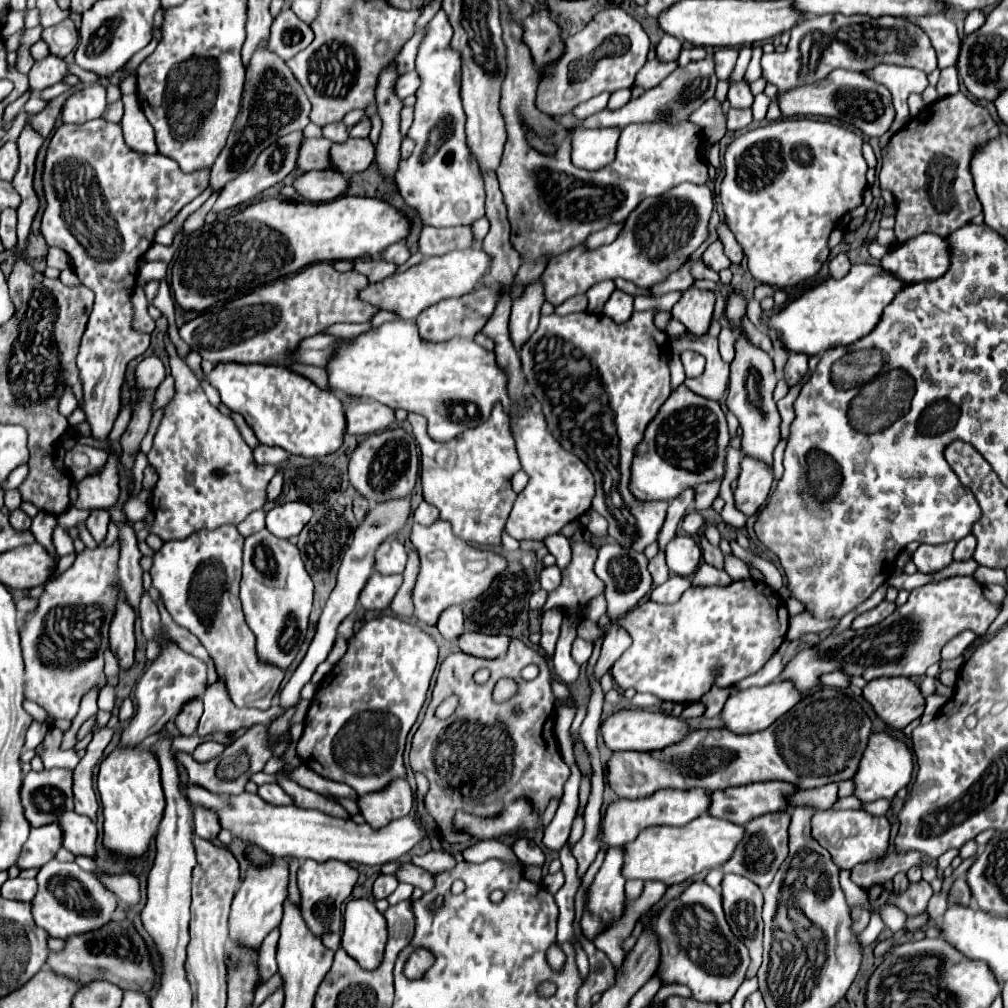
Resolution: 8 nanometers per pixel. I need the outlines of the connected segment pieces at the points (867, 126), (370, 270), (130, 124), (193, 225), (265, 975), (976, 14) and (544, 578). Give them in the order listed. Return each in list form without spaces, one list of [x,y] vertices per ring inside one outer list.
[[[832,70],[822,82],[812,82],[810,86],[798,86],[798,90],[786,90],[786,94],[780,94],[776,100],[782,116],[786,118],[788,116],[836,118],[840,122],[856,126],[868,138],[886,134],[896,118],[890,90],[886,90],[886,86],[878,82],[872,82],[864,74],[852,70]]]
[[[374,258],[374,260],[358,260],[354,270],[362,272],[370,282],[380,282],[384,280],[386,276],[394,274],[398,270],[396,264],[392,262],[386,262],[386,260],[380,260],[380,258]]]
[[[126,76],[120,82],[122,90],[122,102],[124,102],[124,118],[122,118],[122,130],[124,130],[124,140],[132,150],[144,152],[144,154],[156,154],[156,140],[154,140],[154,130],[146,116],[142,114],[138,100],[136,100],[136,78]]]
[[[212,194],[194,214],[190,214],[190,216],[186,218],[186,222],[184,222],[184,234],[186,234],[186,236],[190,236],[192,232],[196,232],[196,230],[202,228],[206,214],[208,214],[208,212],[212,210],[212,206],[214,206],[214,198],[218,198],[218,194]]]
[[[278,926],[264,938],[262,948],[260,948],[260,978],[262,978],[262,982],[266,982],[270,976],[274,976],[278,972],[276,946],[278,946]]]
[[[980,10],[968,12],[966,24],[964,24],[964,34],[972,34],[974,30],[978,30],[978,28],[984,24],[984,20],[986,20],[986,16],[984,16]]]
[[[554,564],[554,566],[546,566],[542,572],[540,572],[540,584],[546,592],[552,592],[558,588],[558,582],[560,582],[560,568]]]

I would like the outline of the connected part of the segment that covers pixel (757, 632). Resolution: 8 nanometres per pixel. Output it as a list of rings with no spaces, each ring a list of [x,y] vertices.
[[[746,578],[746,580],[738,580],[738,582],[732,582],[728,586],[690,586],[682,598],[670,606],[666,604],[658,604],[658,602],[652,602],[652,600],[646,600],[642,604],[638,604],[634,610],[630,610],[630,614],[626,614],[622,618],[622,626],[630,632],[632,636],[632,644],[630,648],[614,662],[612,666],[612,678],[616,682],[616,686],[620,686],[622,690],[626,688],[634,688],[636,692],[650,692],[658,698],[662,698],[664,702],[698,702],[712,686],[718,686],[718,688],[726,688],[726,686],[732,686],[732,684],[738,684],[742,678],[758,672],[766,662],[768,658],[780,648],[780,644],[784,642],[784,636],[786,636],[786,630],[788,630],[788,610],[786,610],[786,602],[784,598],[772,590],[770,586],[766,586],[764,582],[758,582],[758,580],[752,580],[752,578]]]

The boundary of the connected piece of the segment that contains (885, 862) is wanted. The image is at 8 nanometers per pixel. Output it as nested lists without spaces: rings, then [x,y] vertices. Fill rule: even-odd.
[[[898,850],[886,854],[880,860],[858,864],[850,870],[850,880],[858,884],[862,890],[870,890],[872,886],[884,886],[888,880],[894,878],[896,872],[908,872],[908,868],[919,865],[922,869],[922,878],[932,882],[937,877],[937,869],[926,865],[922,861],[922,854],[918,852],[906,852],[898,854]]]

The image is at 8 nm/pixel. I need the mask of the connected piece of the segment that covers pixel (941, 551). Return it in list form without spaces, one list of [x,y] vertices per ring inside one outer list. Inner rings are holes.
[[[948,542],[948,544],[940,544],[940,546],[922,544],[912,554],[912,562],[916,564],[918,572],[922,572],[922,574],[938,572],[938,570],[942,570],[944,566],[948,566],[952,562],[954,546],[956,546],[956,542]]]

